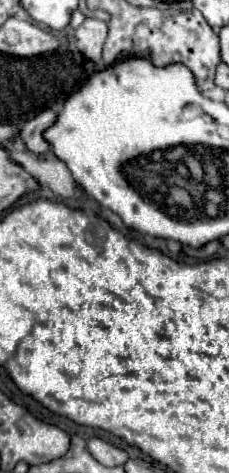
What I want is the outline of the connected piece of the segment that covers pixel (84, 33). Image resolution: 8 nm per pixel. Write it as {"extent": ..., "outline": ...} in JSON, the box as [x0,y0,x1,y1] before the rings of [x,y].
{"extent":[74,18,108,64],"outline":[[[86,18],[80,28],[76,28],[74,38],[76,38],[76,48],[80,50],[82,56],[92,60],[94,64],[102,64],[102,46],[106,40],[108,28],[106,22],[96,20],[96,18]]]}

